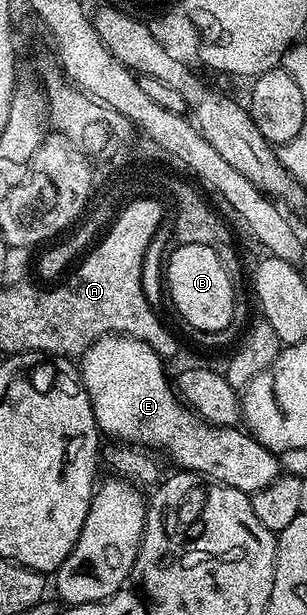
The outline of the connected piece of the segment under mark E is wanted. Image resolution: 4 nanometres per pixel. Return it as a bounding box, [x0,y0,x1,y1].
[78,334,280,494]

